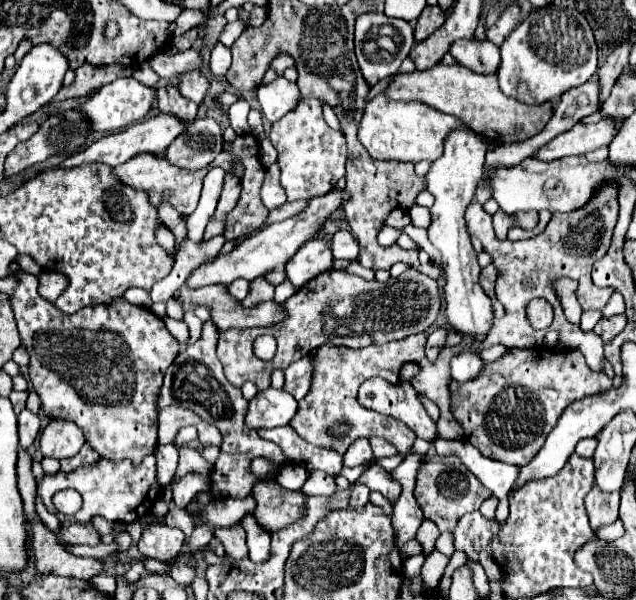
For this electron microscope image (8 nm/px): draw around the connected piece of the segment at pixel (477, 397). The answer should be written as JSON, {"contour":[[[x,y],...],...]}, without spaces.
{"contour":[[[545,346],[527,350],[513,348],[507,350],[499,360],[489,362],[475,380],[469,380],[465,384],[451,382],[451,412],[455,420],[461,424],[465,440],[471,442],[483,456],[515,466],[525,466],[539,452],[547,434],[555,428],[559,416],[571,402],[597,394],[601,390],[609,390],[611,386],[613,382],[605,374],[593,372],[585,364],[585,358],[579,350],[555,352]]]}

